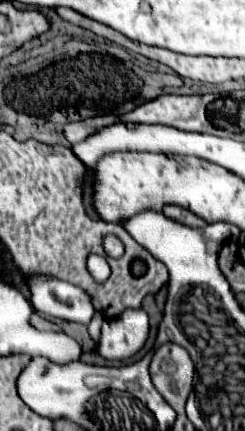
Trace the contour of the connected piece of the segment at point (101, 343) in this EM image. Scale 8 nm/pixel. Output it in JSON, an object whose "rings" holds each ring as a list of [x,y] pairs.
{"rings":[[[125,309],[119,317],[105,319],[95,353],[103,359],[123,361],[133,357],[147,341],[149,319],[143,309]]]}

